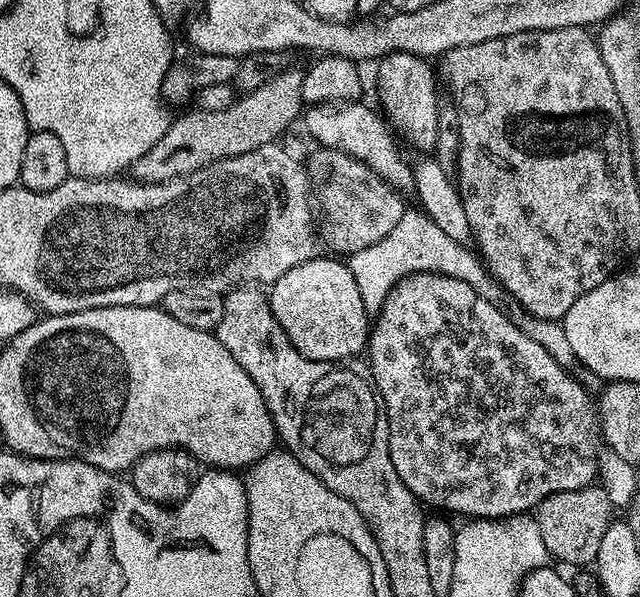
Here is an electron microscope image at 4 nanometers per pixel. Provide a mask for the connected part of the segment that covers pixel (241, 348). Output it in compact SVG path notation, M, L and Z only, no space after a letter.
M240 287L225 293L222 302L222 317L218 320L216 335L220 343L228 350L228 354L232 354L232 358L236 358L236 362L249 374L252 382L256 382L266 403L266 409L274 419L277 439L281 443L282 440L286 443L283 444L285 451L292 453L303 464L306 456L310 456L310 452L306 452L306 448L300 446L298 434L300 434L300 428L308 430L308 414L314 408L312 398L319 391L318 383L329 374L331 365L325 360L304 358L304 354L300 354L294 349L292 342L284 334L280 322L276 322L270 309L267 293L261 287Z

